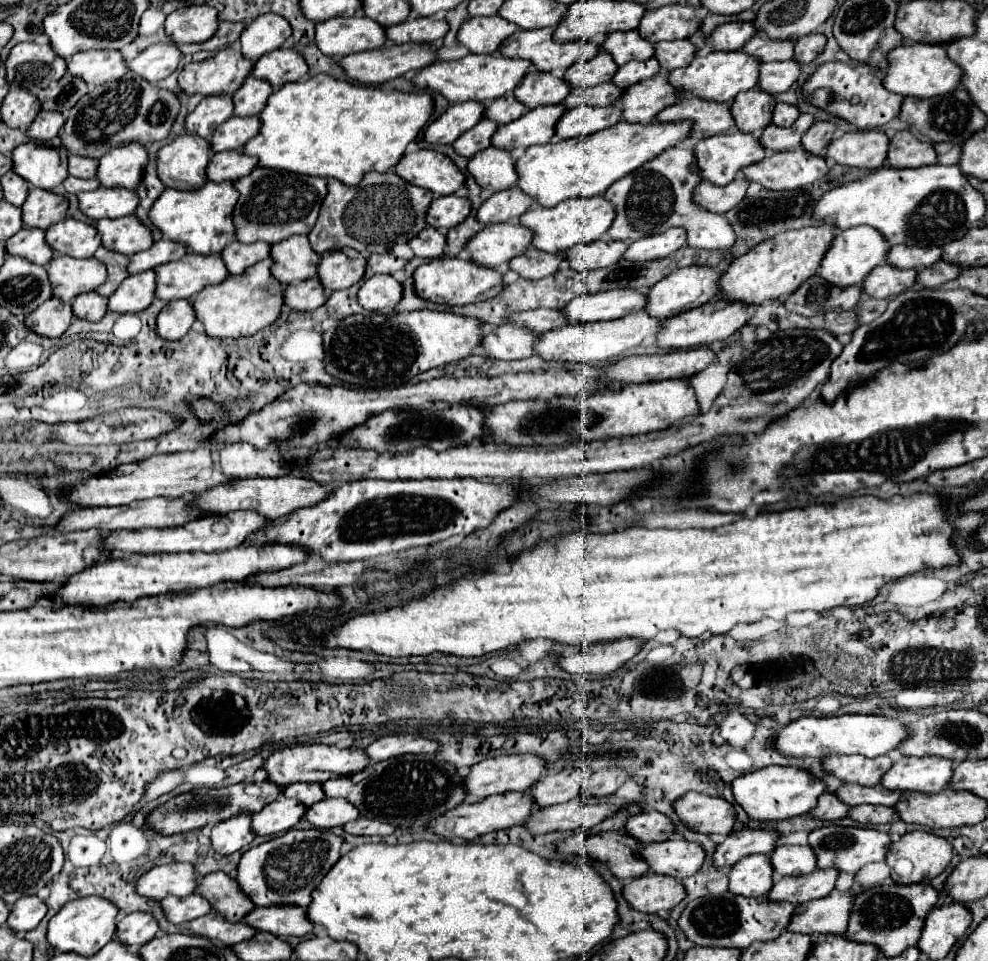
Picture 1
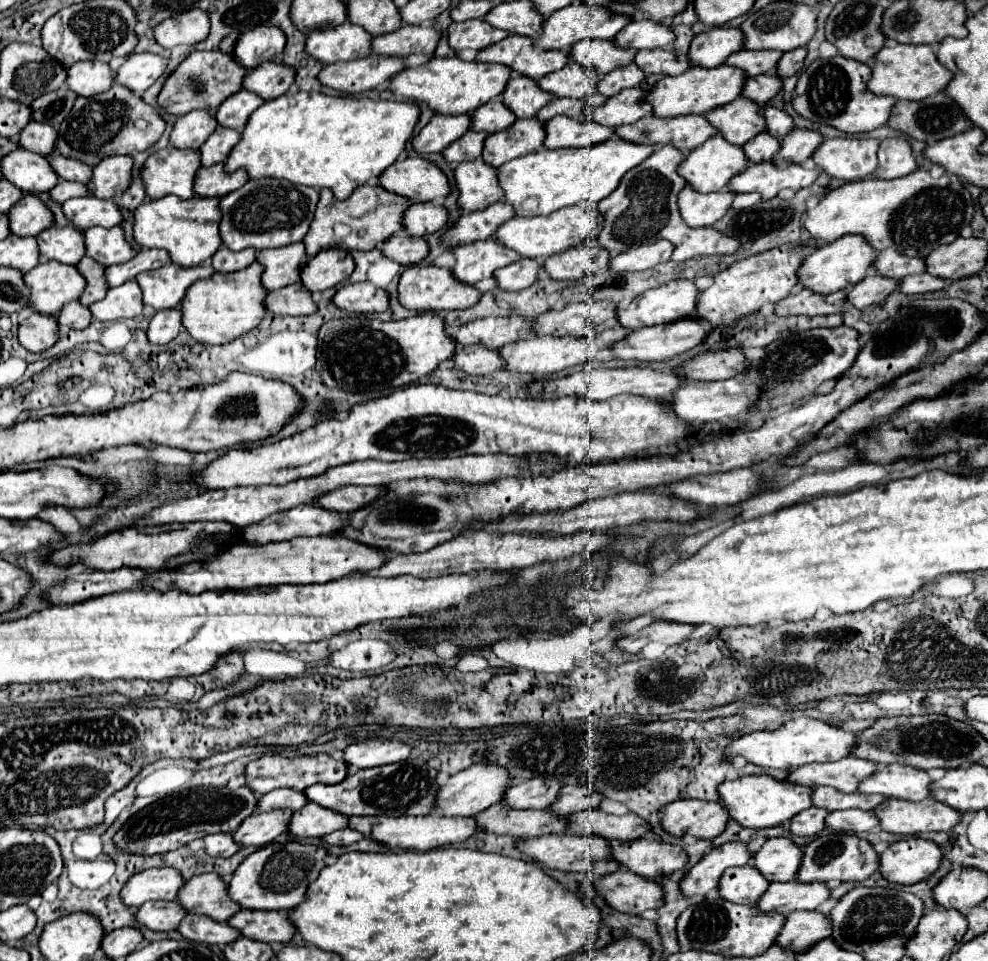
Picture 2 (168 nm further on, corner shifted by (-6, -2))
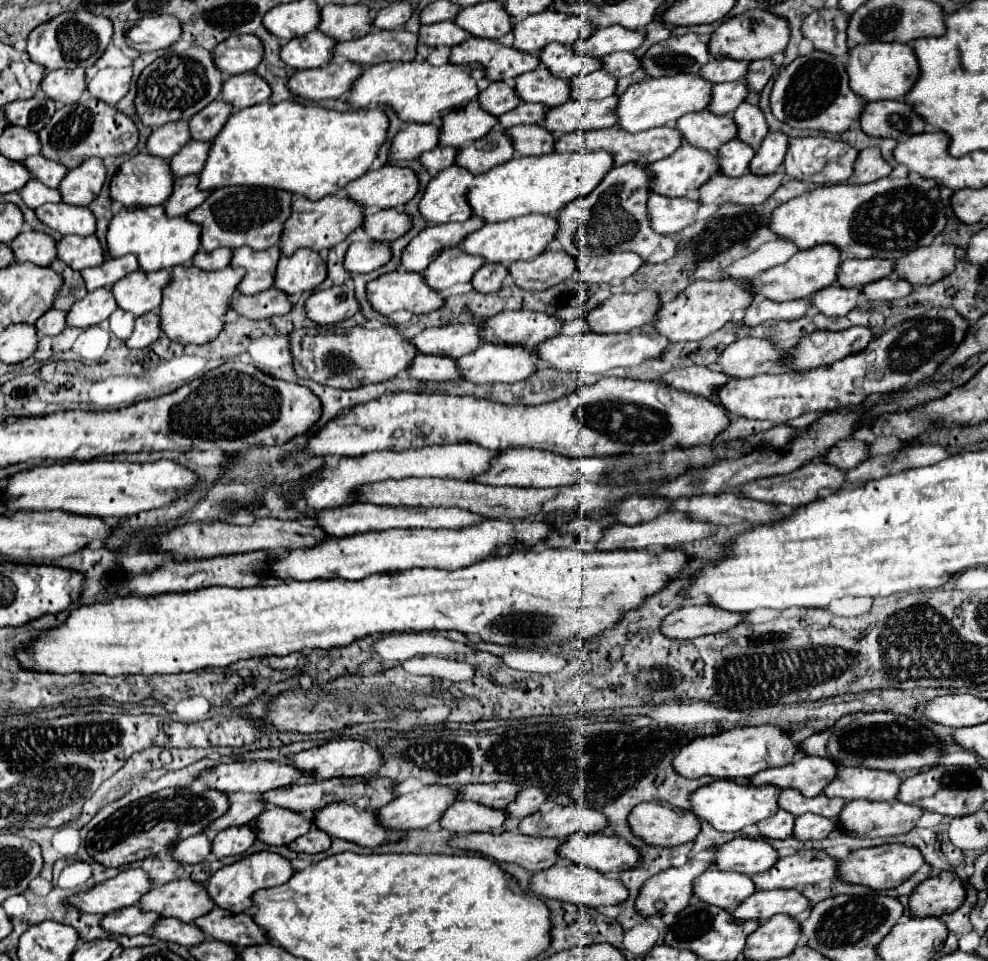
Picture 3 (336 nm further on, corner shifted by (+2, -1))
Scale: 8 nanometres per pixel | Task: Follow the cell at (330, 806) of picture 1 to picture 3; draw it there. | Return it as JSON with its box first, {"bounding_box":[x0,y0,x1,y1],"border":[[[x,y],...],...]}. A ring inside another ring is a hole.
{"bounding_box":[246,806,312,846],"border":[[[270,806],[266,808],[258,818],[250,820],[246,826],[250,826],[256,834],[256,838],[268,846],[286,846],[288,842],[296,840],[298,836],[306,834],[312,826],[312,818],[310,816],[304,816],[304,814],[292,814],[290,810],[276,810],[276,806]]]}

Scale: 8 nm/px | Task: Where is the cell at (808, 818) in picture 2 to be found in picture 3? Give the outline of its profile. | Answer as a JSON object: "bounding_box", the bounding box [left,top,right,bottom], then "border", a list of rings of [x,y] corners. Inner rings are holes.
{"bounding_box":[756,810,794,838],"border":[[[778,810],[772,818],[766,818],[756,826],[762,838],[790,838],[792,822],[794,822],[792,814],[784,814],[784,810]]]}

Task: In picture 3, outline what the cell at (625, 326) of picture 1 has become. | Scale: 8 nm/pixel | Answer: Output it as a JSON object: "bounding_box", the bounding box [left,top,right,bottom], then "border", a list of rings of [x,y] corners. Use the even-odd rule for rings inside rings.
{"bounding_box":[456,344,538,384],"border":[[[480,344],[474,352],[456,360],[460,378],[472,384],[520,382],[538,370],[538,358],[522,346]]]}

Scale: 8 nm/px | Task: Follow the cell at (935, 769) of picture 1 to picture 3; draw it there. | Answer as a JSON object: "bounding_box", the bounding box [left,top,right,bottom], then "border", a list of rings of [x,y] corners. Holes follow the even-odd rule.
{"bounding_box":[824,766,900,802],"border":[[[840,766],[834,780],[824,788],[824,796],[842,800],[870,800],[870,802],[894,802],[900,786],[896,774],[870,768]]]}

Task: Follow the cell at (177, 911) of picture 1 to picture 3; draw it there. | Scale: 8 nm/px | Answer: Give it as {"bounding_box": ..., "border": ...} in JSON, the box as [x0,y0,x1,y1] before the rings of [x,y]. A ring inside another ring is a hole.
{"bounding_box":[100,906,158,936],"border":[[[128,906],[118,912],[102,916],[100,928],[110,934],[138,936],[138,934],[146,934],[156,920],[158,920],[156,914],[144,914],[142,910],[138,910],[138,906]]]}

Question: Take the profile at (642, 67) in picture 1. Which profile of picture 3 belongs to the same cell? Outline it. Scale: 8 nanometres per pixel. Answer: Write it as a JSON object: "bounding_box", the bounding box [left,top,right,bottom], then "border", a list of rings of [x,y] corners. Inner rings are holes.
{"bounding_box":[570,70,616,100],"border":[[[596,70],[584,76],[576,76],[570,82],[570,98],[574,100],[602,100],[616,90],[616,78],[606,70]]]}

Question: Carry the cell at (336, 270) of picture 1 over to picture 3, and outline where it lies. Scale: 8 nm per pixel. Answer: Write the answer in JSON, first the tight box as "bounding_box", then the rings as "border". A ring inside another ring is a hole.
{"bounding_box":[274,248,326,294],"border":[[[300,248],[292,256],[282,256],[278,260],[274,286],[286,294],[298,294],[314,290],[320,282],[324,282],[326,274],[326,262],[318,252]]]}

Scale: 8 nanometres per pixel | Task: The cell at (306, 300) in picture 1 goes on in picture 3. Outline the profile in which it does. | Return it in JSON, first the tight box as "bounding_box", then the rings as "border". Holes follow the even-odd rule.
{"bounding_box":[230,288,292,320],"border":[[[268,288],[254,296],[236,294],[230,300],[230,308],[244,318],[264,320],[264,318],[288,314],[292,310],[292,302],[288,300],[288,296],[284,292],[280,292],[276,288]]]}

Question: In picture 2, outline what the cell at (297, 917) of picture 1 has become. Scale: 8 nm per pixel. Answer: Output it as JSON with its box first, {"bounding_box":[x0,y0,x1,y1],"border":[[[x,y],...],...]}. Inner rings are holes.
{"bounding_box":[228,909,296,943],"border":[[[242,909],[228,921],[228,925],[236,927],[242,935],[264,941],[264,943],[288,943],[296,927],[290,921],[288,911],[248,911]]]}

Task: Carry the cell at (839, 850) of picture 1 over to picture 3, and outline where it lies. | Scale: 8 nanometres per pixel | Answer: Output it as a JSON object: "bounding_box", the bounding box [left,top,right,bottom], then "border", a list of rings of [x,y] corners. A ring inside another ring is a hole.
{"bounding_box":[750,850,836,890],"border":[[[800,850],[790,856],[782,856],[770,870],[750,878],[756,890],[828,884],[836,878],[836,860],[820,850]]]}

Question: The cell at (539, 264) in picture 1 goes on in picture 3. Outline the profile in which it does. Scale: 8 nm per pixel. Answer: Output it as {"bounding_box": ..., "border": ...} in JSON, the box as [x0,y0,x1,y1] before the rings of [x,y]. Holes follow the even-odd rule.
{"bounding_box":[470,262,508,294],"border":[[[488,262],[488,264],[484,264],[482,268],[478,268],[478,270],[474,272],[474,278],[470,280],[470,284],[472,284],[472,288],[474,288],[476,292],[488,294],[488,292],[492,292],[492,290],[500,290],[502,280],[504,280],[506,276],[508,276],[508,268],[506,268],[506,266],[496,266],[496,264]]]}

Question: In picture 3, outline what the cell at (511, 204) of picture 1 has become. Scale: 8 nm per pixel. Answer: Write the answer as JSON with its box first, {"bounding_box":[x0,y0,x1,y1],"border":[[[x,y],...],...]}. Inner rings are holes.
{"bounding_box":[400,218,482,272],"border":[[[468,218],[468,222],[456,222],[456,224],[444,224],[444,226],[426,226],[420,234],[412,238],[412,242],[402,250],[400,266],[408,272],[422,272],[426,270],[428,262],[436,258],[446,248],[456,246],[464,234],[470,234],[476,230],[476,226],[482,226],[480,218]]]}

